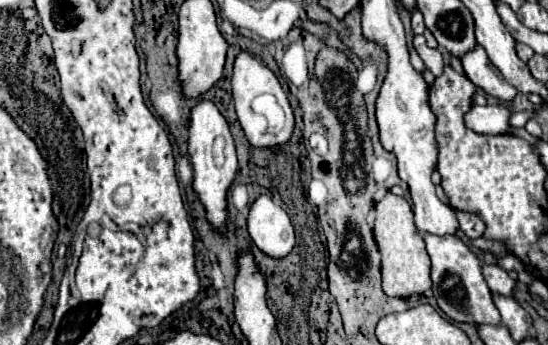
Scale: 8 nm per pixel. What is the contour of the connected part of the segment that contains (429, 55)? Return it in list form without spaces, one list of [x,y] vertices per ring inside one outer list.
[[[415,35],[415,39],[413,39],[413,45],[415,45],[415,49],[417,49],[419,57],[423,59],[425,67],[429,67],[433,75],[439,75],[439,73],[443,71],[443,65],[445,65],[445,63],[443,63],[443,57],[441,57],[441,53],[439,53],[437,49],[431,49],[431,47],[427,47],[427,43],[425,43],[425,37],[423,37],[423,35]]]

